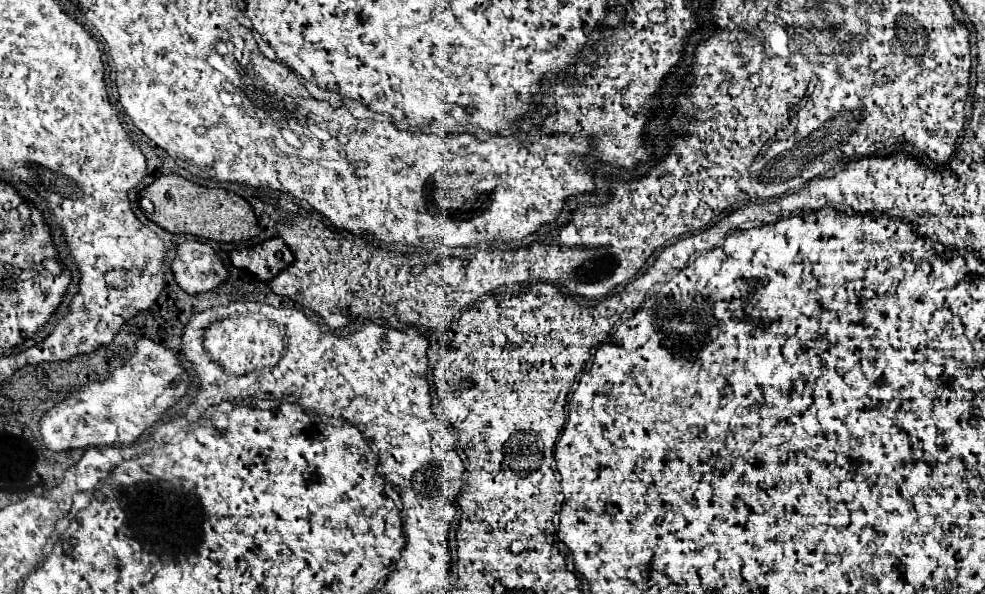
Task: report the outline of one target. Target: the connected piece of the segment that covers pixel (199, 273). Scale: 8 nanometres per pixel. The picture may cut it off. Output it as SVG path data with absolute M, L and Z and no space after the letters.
M185 240L177 246L171 270L177 284L187 294L209 292L229 276L213 248L199 240Z

